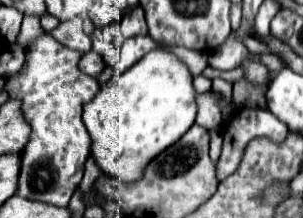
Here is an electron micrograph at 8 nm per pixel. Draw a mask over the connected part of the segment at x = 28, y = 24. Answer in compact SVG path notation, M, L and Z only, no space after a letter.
M24 17L22 29L20 29L20 33L18 33L16 43L18 43L22 49L28 49L30 43L34 41L34 37L38 37L40 33L42 33L42 35L46 33L46 31L42 29L42 25L40 25L40 19L38 19L38 17Z

